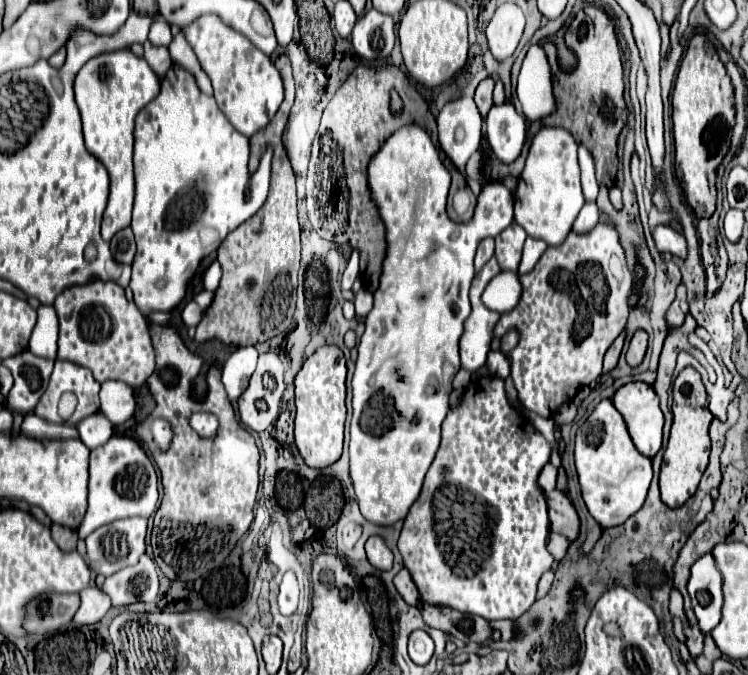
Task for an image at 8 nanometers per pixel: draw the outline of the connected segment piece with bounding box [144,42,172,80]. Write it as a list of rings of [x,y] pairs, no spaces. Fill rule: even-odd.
[[[144,44],[144,58],[148,60],[150,68],[156,72],[156,76],[162,80],[166,76],[166,72],[172,68],[172,60],[168,54],[168,48],[150,48],[150,44]]]

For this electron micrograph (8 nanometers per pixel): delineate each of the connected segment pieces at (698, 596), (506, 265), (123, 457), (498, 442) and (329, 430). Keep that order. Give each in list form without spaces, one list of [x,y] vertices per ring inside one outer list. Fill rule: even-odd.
[[[704,554],[692,566],[688,594],[702,634],[710,634],[720,622],[722,610],[722,576],[712,554]]]
[[[510,224],[510,228],[506,228],[496,236],[496,260],[500,264],[500,270],[518,272],[524,240],[526,232],[518,224]]]
[[[114,434],[104,446],[90,452],[90,484],[88,484],[88,510],[78,528],[78,538],[84,540],[96,528],[106,526],[120,518],[142,516],[150,518],[158,504],[158,486],[152,460],[142,446],[130,438]],[[132,470],[132,474],[130,474]]]
[[[484,376],[468,386],[460,406],[450,408],[442,424],[438,454],[398,540],[404,566],[418,586],[422,602],[450,606],[486,620],[518,620],[534,604],[536,584],[554,562],[546,548],[550,534],[546,498],[536,482],[548,460],[550,442],[510,406],[504,380]]]
[[[322,346],[306,358],[296,380],[296,446],[310,468],[326,468],[340,458],[346,420],[346,358],[338,346]]]

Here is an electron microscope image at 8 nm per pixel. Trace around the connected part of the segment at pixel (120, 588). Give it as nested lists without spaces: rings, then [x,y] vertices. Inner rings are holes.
[[[146,554],[136,566],[124,568],[104,580],[102,592],[110,596],[112,606],[128,606],[136,600],[154,602],[158,596],[158,566]]]

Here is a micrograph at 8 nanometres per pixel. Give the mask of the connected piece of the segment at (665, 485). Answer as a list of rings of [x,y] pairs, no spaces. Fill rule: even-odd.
[[[684,368],[672,386],[672,430],[668,438],[668,448],[664,452],[664,462],[660,470],[660,496],[662,502],[670,508],[680,508],[688,498],[694,496],[698,482],[708,466],[708,454],[710,454],[710,438],[708,438],[708,426],[712,422],[706,390],[700,380],[700,374],[694,368]]]

